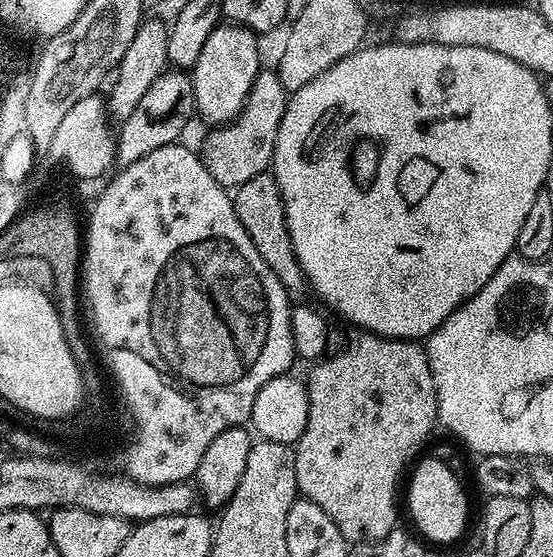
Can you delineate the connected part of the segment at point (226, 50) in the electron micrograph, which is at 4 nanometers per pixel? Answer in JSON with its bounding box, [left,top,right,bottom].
[190,23,262,127]

